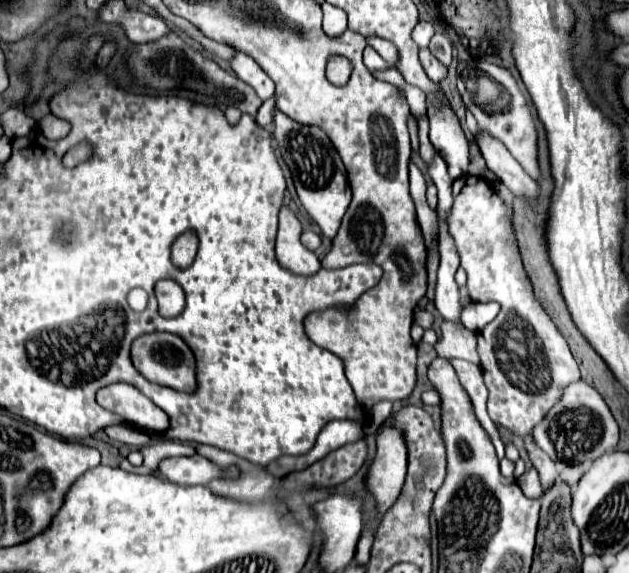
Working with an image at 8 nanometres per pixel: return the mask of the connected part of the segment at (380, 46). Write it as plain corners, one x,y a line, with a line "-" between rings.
366,38
366,44
372,46
390,66
396,64
396,46
392,46
392,42
388,40
382,40
382,38

